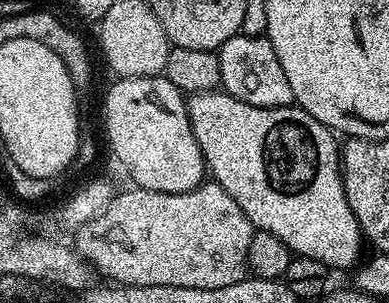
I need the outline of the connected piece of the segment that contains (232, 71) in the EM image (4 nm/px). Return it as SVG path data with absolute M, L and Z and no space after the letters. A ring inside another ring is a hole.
M239 32L219 46L216 53L220 60L221 89L225 93L231 94L236 100L244 100L244 104L260 108L295 105L288 76L284 76L284 68L280 68L280 60L276 60L276 48L272 48L269 38Z

